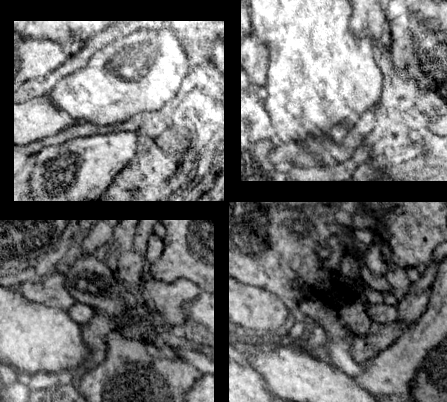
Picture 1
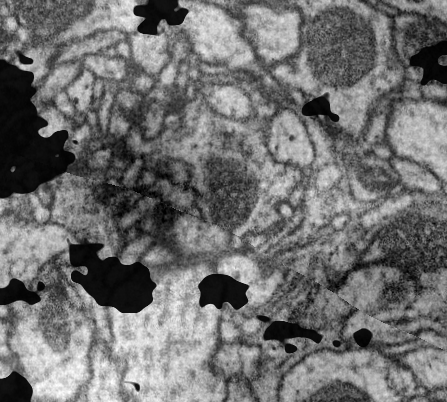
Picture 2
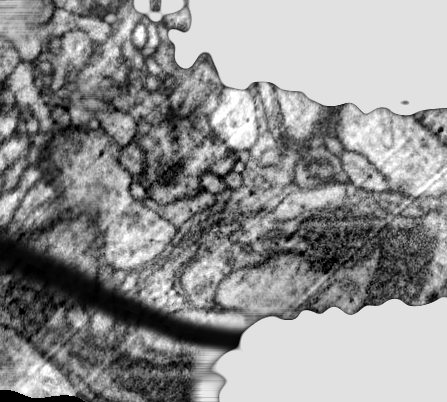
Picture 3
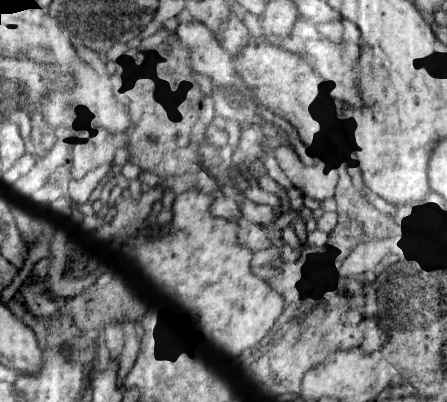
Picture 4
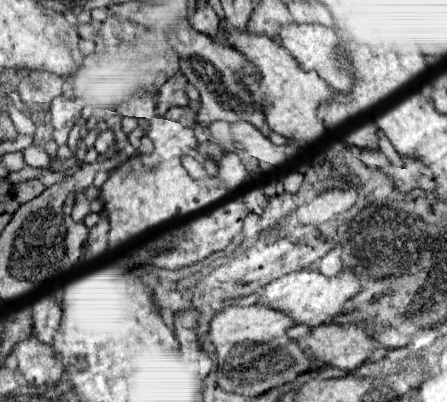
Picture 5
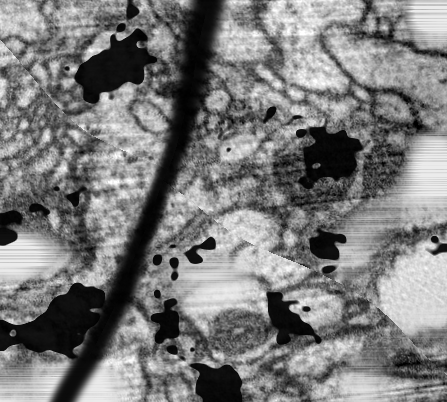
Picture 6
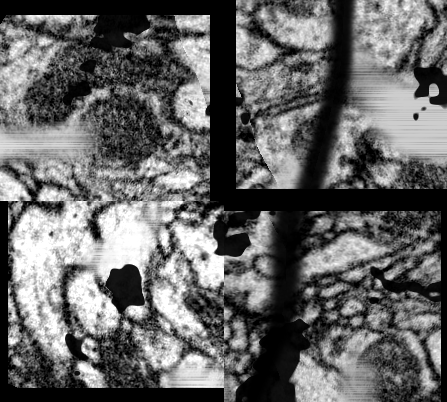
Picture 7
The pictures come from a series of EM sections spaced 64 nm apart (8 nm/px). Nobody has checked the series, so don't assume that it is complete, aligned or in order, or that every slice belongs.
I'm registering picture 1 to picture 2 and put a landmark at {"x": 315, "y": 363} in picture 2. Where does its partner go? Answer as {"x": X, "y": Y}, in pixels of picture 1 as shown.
{"x": 163, "y": 96}

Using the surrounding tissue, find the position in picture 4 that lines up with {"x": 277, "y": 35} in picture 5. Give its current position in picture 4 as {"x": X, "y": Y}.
{"x": 314, "y": 61}

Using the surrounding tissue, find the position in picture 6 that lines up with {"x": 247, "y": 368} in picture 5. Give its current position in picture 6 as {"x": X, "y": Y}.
{"x": 241, "y": 337}

